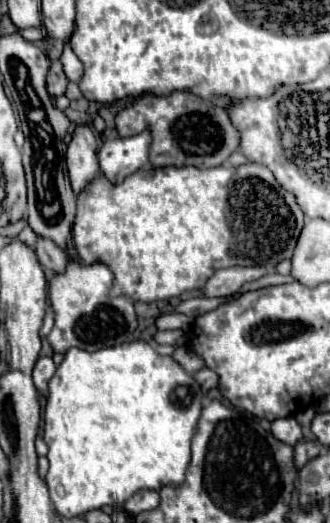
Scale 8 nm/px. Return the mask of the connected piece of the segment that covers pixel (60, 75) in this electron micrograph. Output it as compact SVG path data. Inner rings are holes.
M54 61L54 63L52 63L46 83L48 83L48 93L50 93L52 97L64 95L66 85L68 85L68 79L66 79L66 75L64 75L64 69L62 69L62 63L60 63L60 61Z

